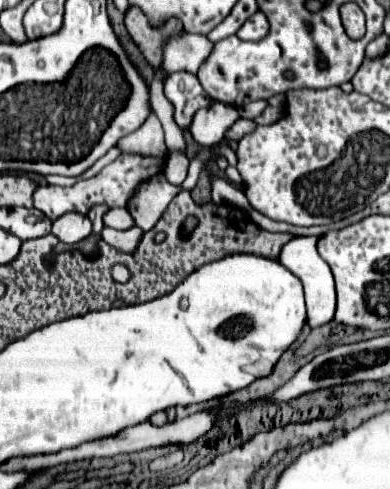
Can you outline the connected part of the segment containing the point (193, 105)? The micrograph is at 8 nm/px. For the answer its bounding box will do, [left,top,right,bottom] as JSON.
[164,72,212,130]

